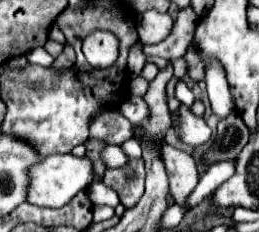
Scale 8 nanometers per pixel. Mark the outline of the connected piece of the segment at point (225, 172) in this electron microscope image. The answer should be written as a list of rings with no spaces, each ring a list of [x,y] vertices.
[[[226,160],[226,162],[216,162],[208,168],[208,172],[200,178],[196,190],[190,194],[190,204],[188,208],[198,206],[206,196],[210,196],[220,184],[224,184],[232,174],[236,172],[236,160]]]

